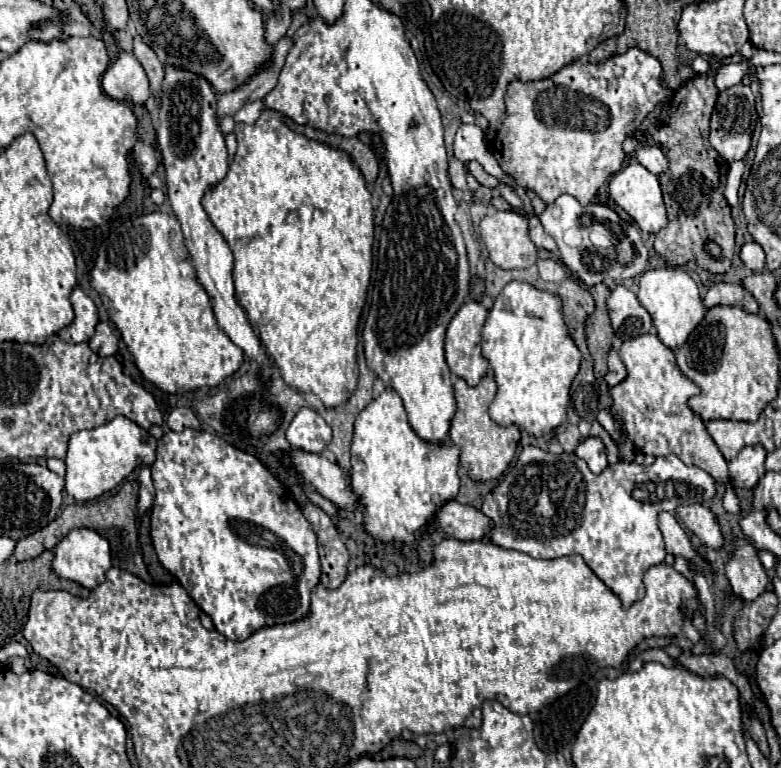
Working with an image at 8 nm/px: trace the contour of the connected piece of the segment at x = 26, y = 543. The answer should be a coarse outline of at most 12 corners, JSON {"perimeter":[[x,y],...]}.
{"perimeter":[[43,529],[17,541],[17,561],[43,553]]}

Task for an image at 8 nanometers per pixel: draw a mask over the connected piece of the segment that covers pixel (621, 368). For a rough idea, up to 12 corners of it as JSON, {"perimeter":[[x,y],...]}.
{"perimeter":[[609,353],[609,373],[605,381],[609,387],[619,385],[627,377],[627,369],[617,355]]}

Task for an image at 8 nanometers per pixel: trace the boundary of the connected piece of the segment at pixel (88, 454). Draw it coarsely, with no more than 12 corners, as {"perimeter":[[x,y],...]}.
{"perimeter":[[127,417],[73,433],[67,495],[83,503],[153,465],[157,441]]}

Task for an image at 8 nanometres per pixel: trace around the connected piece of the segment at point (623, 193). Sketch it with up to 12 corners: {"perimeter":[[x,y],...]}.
{"perimeter":[[631,163],[609,195],[643,233],[667,225],[659,177]]}

